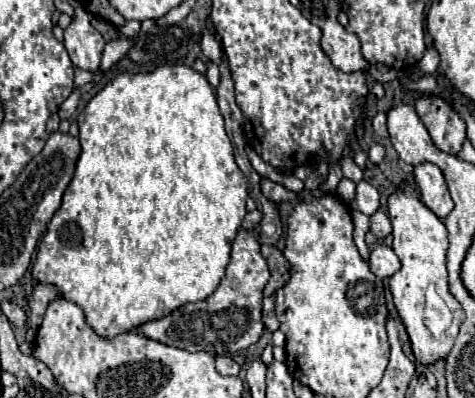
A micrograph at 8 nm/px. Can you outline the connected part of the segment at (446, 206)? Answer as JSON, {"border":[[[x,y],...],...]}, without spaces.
{"border":[[[419,163],[413,167],[415,185],[421,193],[421,201],[439,217],[445,219],[453,209],[453,199],[449,195],[443,173],[433,163]]]}

